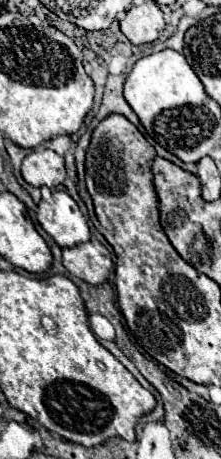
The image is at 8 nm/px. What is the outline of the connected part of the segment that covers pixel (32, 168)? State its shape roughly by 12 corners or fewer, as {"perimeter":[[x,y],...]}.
{"perimeter":[[37,147],[23,159],[29,185],[55,189],[65,181],[65,161]]}

